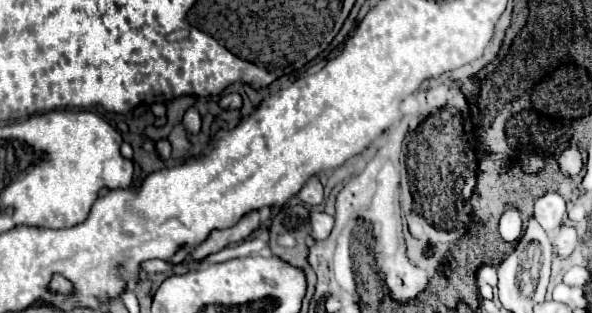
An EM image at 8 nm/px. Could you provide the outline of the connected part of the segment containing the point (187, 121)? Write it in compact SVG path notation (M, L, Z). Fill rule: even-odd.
M191 107L191 109L185 111L185 115L183 115L183 125L187 127L189 133L199 133L199 129L201 129L201 117L199 117L199 113L197 113L197 107Z

